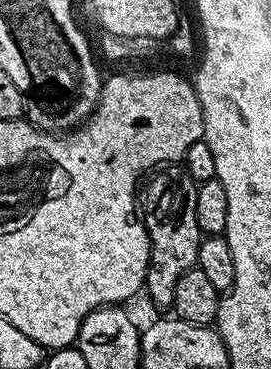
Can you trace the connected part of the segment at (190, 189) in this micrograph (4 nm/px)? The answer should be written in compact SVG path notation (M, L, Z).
M179 164L156 169L146 182L141 190L141 221L147 229L151 251L145 294L151 297L153 305L170 308L173 304L173 291L177 288L177 280L181 280L185 272L196 269L195 261L201 241L197 224L199 188L193 176L189 176L189 172Z

